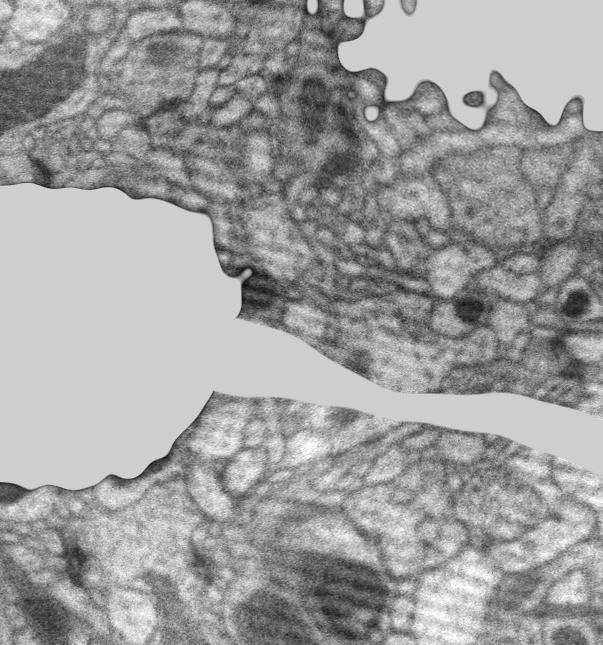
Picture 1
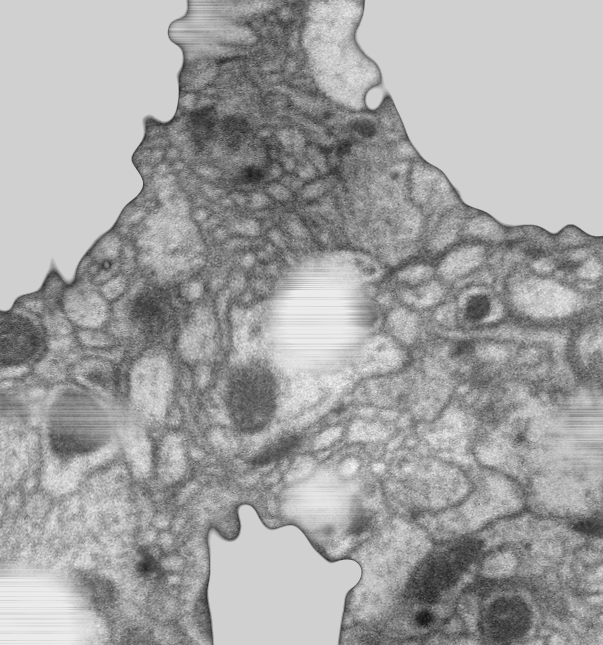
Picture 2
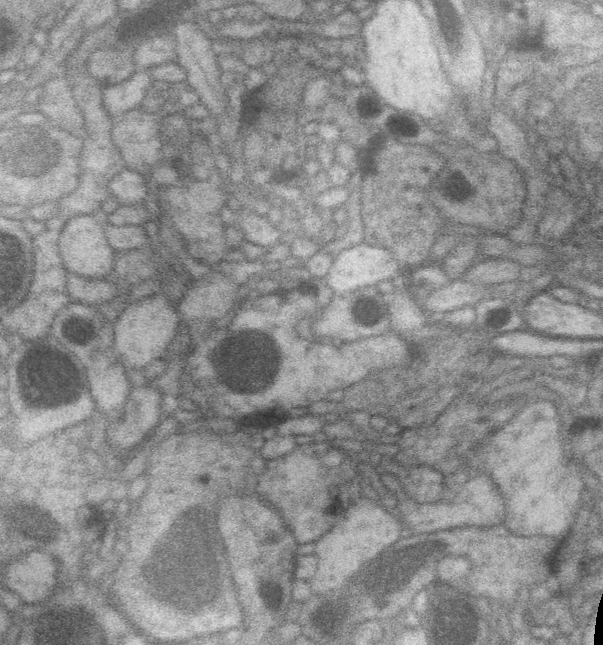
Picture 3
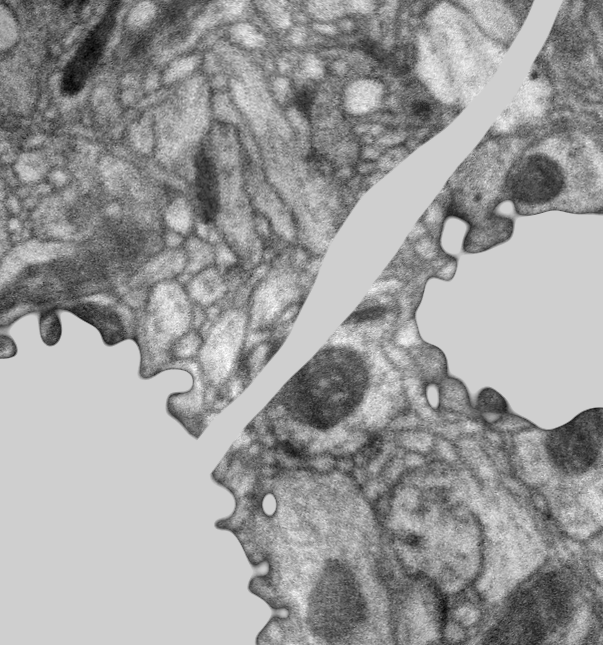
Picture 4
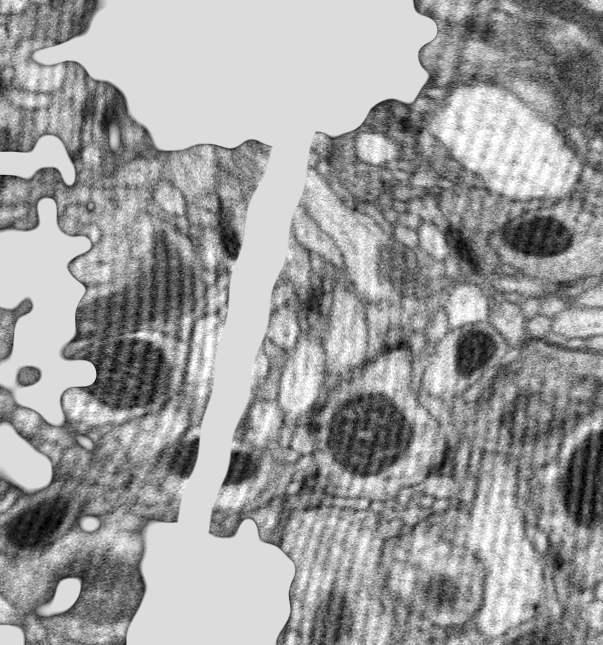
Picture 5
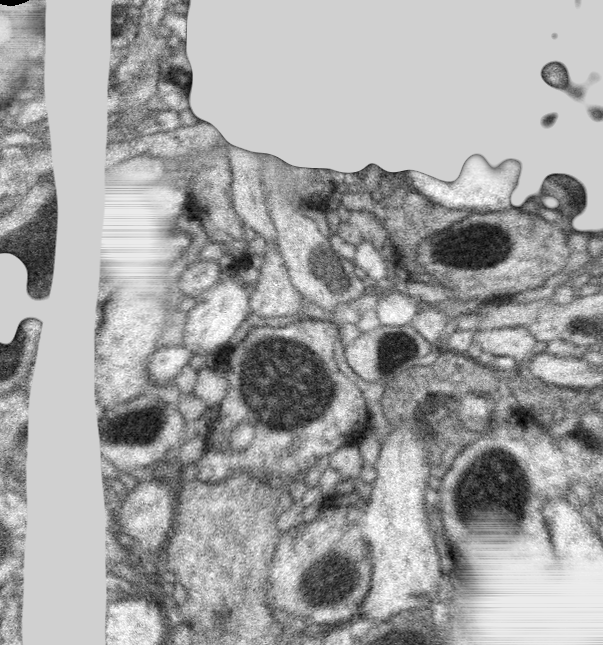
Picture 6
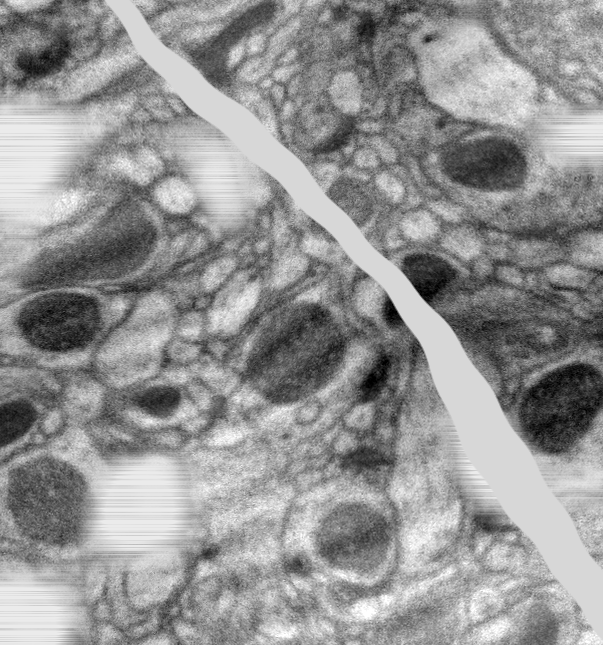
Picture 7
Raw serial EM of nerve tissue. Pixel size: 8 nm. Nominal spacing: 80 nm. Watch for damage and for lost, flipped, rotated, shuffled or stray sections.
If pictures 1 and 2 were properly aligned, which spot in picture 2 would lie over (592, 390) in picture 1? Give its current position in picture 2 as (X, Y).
(493, 404)

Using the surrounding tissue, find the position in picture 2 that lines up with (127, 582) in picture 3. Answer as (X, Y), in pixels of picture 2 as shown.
(187, 619)

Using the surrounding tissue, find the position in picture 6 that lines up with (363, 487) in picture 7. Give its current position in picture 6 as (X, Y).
(342, 526)

